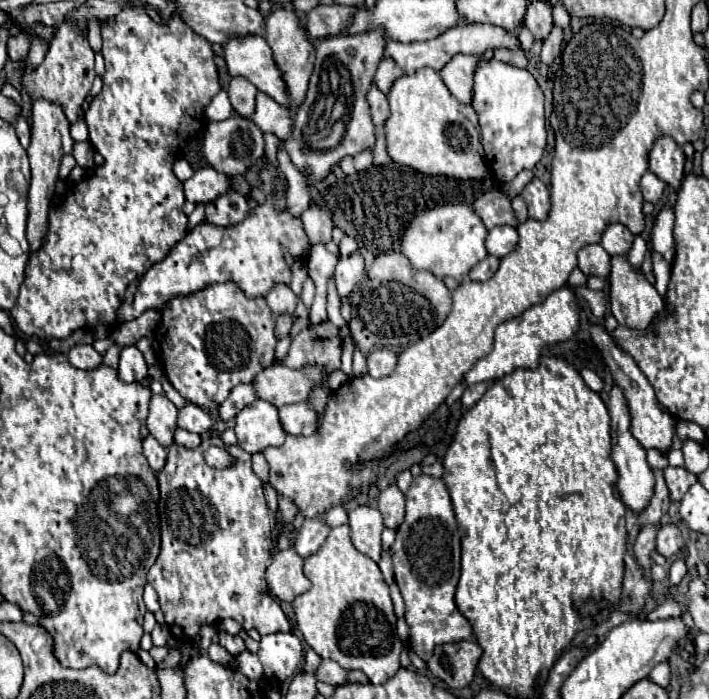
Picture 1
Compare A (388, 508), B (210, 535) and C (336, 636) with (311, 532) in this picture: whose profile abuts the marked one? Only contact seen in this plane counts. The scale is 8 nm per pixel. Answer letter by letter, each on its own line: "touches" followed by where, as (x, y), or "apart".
A: apart
B: apart
C: touches (321, 545)

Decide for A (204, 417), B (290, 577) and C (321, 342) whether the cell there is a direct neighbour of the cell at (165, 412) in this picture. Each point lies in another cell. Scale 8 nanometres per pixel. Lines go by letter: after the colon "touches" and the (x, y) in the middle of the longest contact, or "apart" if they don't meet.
A: touches (177, 418)
B: apart
C: apart

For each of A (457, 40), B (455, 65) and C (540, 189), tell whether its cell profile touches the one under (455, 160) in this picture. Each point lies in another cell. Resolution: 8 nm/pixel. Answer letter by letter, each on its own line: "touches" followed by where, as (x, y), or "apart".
A: touches (420, 68)
B: touches (451, 91)
C: apart

